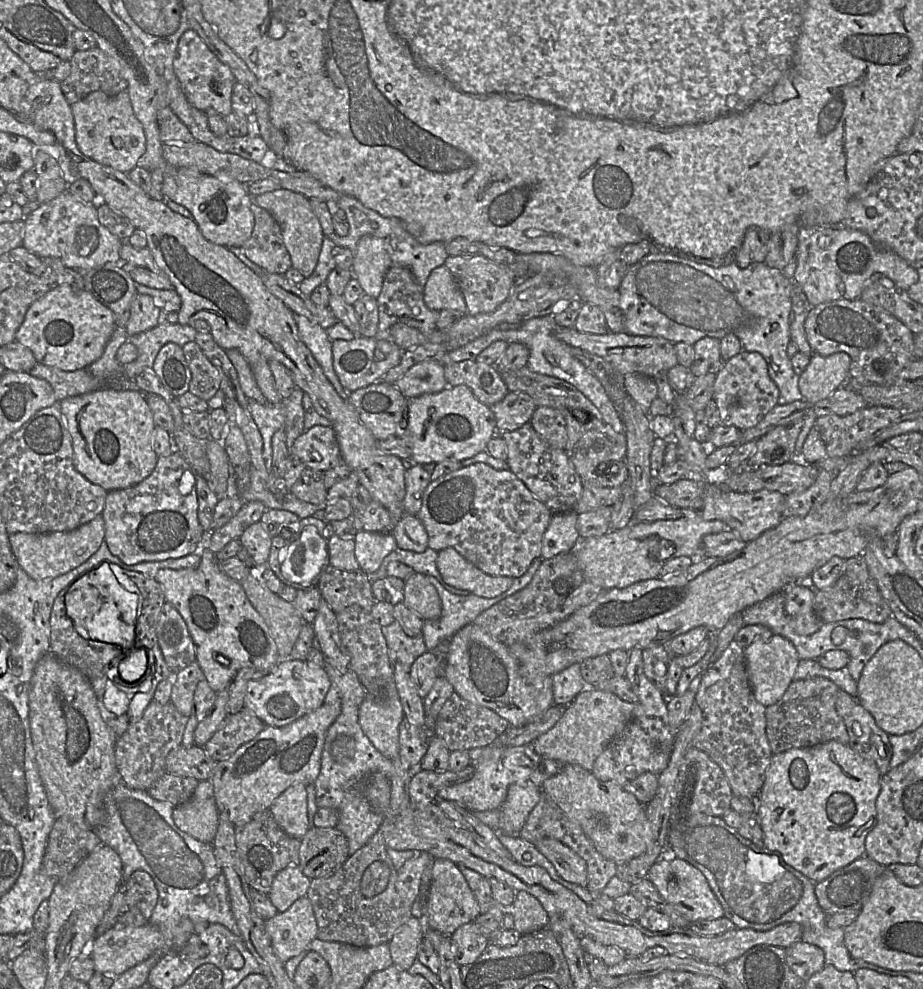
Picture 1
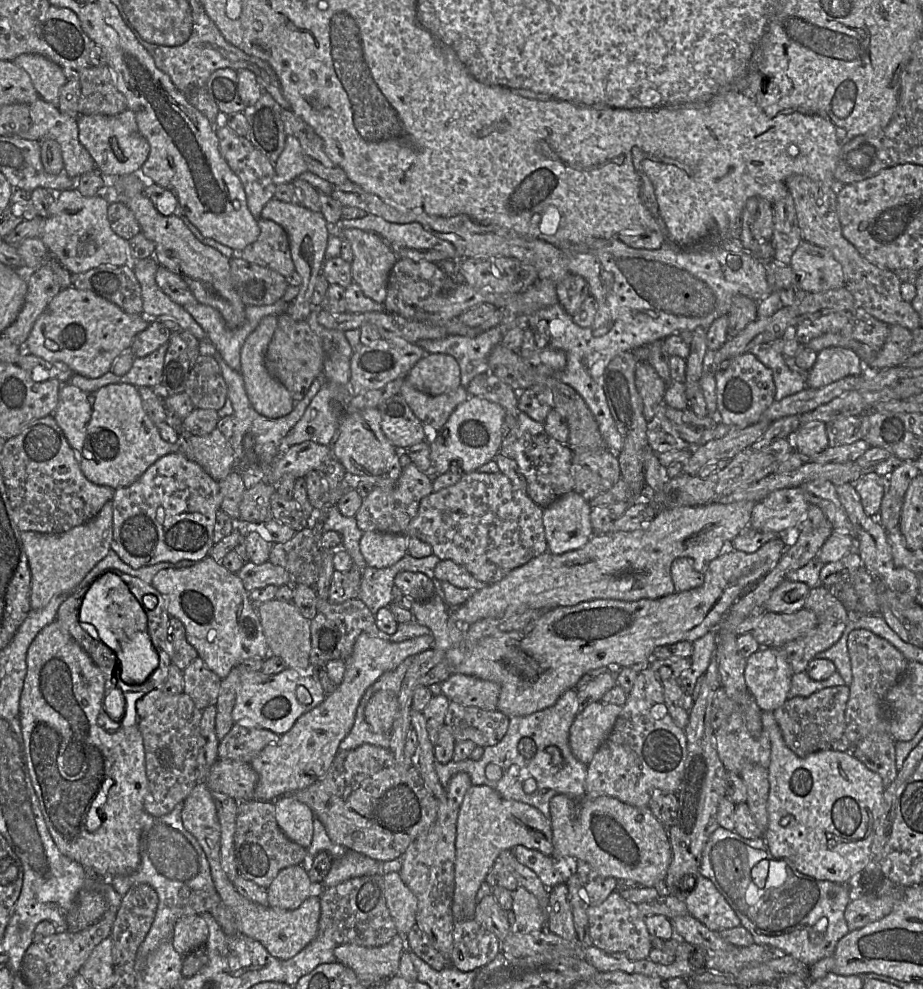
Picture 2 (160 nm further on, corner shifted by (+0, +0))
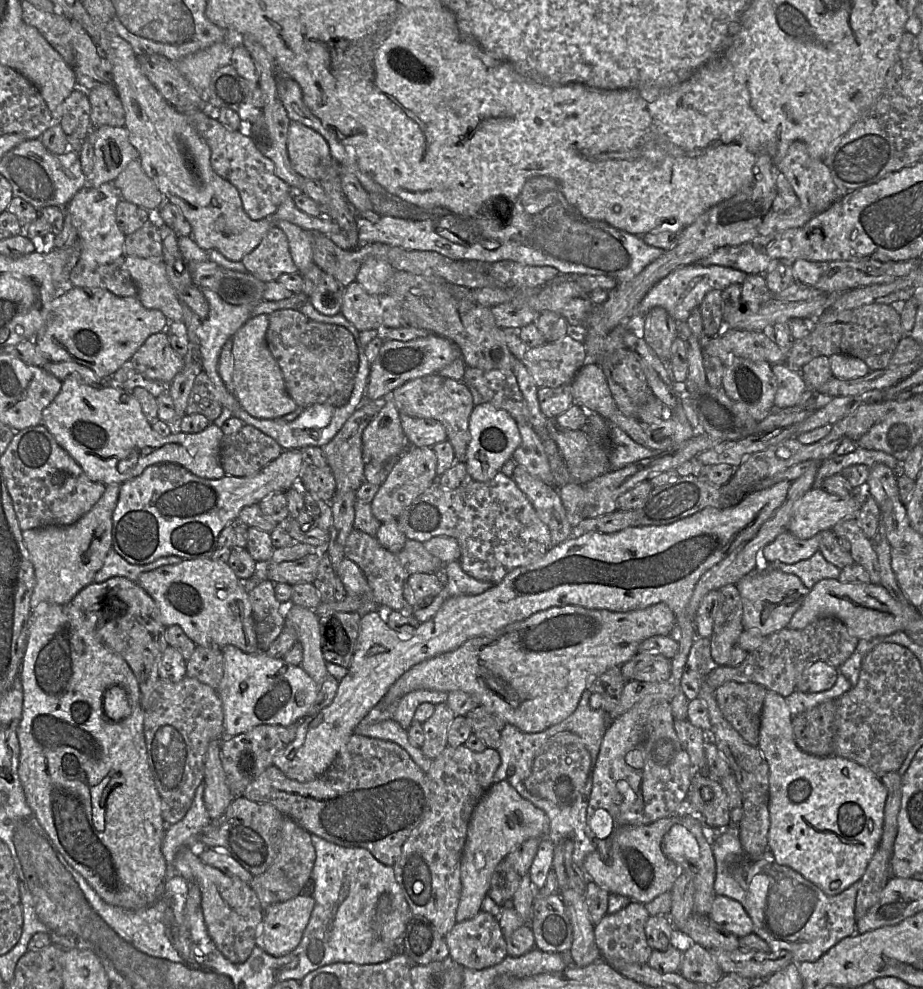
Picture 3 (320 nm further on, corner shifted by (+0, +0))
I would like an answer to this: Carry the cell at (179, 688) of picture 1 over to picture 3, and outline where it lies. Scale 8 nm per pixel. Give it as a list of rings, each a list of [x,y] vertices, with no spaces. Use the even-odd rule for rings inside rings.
[[[196,646],[186,661],[186,676],[207,684],[217,691],[224,674],[222,649],[217,646]]]

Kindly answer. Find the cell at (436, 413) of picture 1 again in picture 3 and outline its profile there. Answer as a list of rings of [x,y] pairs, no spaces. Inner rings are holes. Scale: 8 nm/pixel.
[[[484,402],[474,407],[469,419],[469,432],[471,438],[465,456],[467,472],[474,481],[489,482],[520,446],[518,424],[507,411]]]

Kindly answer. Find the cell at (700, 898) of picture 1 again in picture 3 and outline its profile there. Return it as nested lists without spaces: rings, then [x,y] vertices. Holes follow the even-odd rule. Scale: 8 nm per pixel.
[[[715,896],[709,917],[739,938],[753,933],[752,919],[744,907],[727,896]]]

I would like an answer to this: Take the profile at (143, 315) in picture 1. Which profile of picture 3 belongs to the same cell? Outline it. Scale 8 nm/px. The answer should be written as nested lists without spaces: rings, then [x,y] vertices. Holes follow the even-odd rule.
[[[164,331],[150,335],[130,359],[137,372],[144,377],[170,384],[174,377],[183,369],[184,360],[171,346],[167,333]]]

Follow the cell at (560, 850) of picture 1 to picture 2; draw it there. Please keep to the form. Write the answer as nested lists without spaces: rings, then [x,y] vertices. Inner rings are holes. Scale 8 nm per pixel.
[[[472,785],[460,806],[456,829],[455,892],[452,911],[455,920],[474,919],[477,893],[486,876],[504,850],[517,845],[536,849],[552,856],[553,832],[551,817],[527,803],[505,799],[487,785]]]

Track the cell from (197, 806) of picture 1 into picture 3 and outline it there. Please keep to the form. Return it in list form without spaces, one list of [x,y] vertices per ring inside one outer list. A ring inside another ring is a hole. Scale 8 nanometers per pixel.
[[[302,893],[263,909],[257,945],[275,957],[293,951],[302,940],[314,906],[314,898]]]

